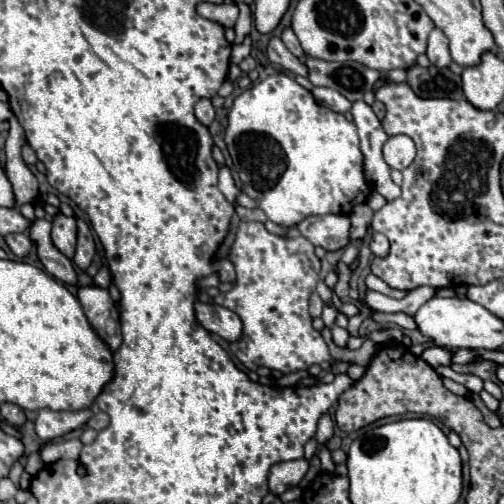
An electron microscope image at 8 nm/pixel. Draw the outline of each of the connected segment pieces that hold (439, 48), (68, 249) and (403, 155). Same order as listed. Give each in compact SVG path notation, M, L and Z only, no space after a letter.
M434 28L428 36L428 60L430 64L438 66L438 68L446 68L452 58L450 58L450 50L448 50L448 38L444 36L444 32L440 28Z
M64 214L54 216L52 242L66 258L74 256L74 248L76 248L76 218L74 216L64 216Z
M392 136L384 144L384 160L394 170L408 168L414 156L416 156L416 146L408 136Z

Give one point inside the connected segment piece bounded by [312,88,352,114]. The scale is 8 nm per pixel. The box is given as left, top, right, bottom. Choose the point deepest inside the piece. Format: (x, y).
(334, 100)

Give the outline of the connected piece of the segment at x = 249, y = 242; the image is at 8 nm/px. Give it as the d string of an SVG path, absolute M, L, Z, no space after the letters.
M242 222L228 256L236 268L236 284L230 292L218 294L214 302L236 312L244 324L244 336L230 344L234 356L248 370L266 366L282 374L330 360L328 346L312 328L308 314L308 296L316 290L320 274L314 246L304 236L282 238L270 234L262 222Z

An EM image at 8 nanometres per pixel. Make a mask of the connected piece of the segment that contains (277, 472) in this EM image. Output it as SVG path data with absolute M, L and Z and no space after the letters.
M306 458L290 460L290 462L278 462L270 468L270 474L268 474L270 490L276 496L280 496L290 486L296 486L304 478L306 472L308 472L308 460Z

